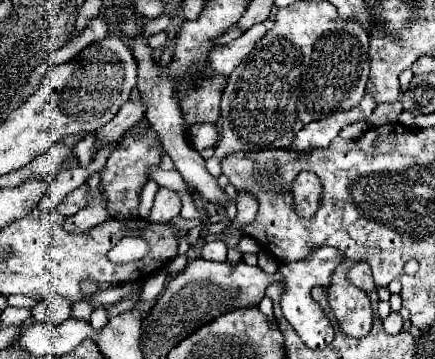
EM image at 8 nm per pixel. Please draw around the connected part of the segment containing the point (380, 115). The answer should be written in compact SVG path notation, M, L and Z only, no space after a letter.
M398 98L396 102L390 104L379 104L367 120L369 127L381 126L388 123L398 122L398 116L402 112L402 101Z

